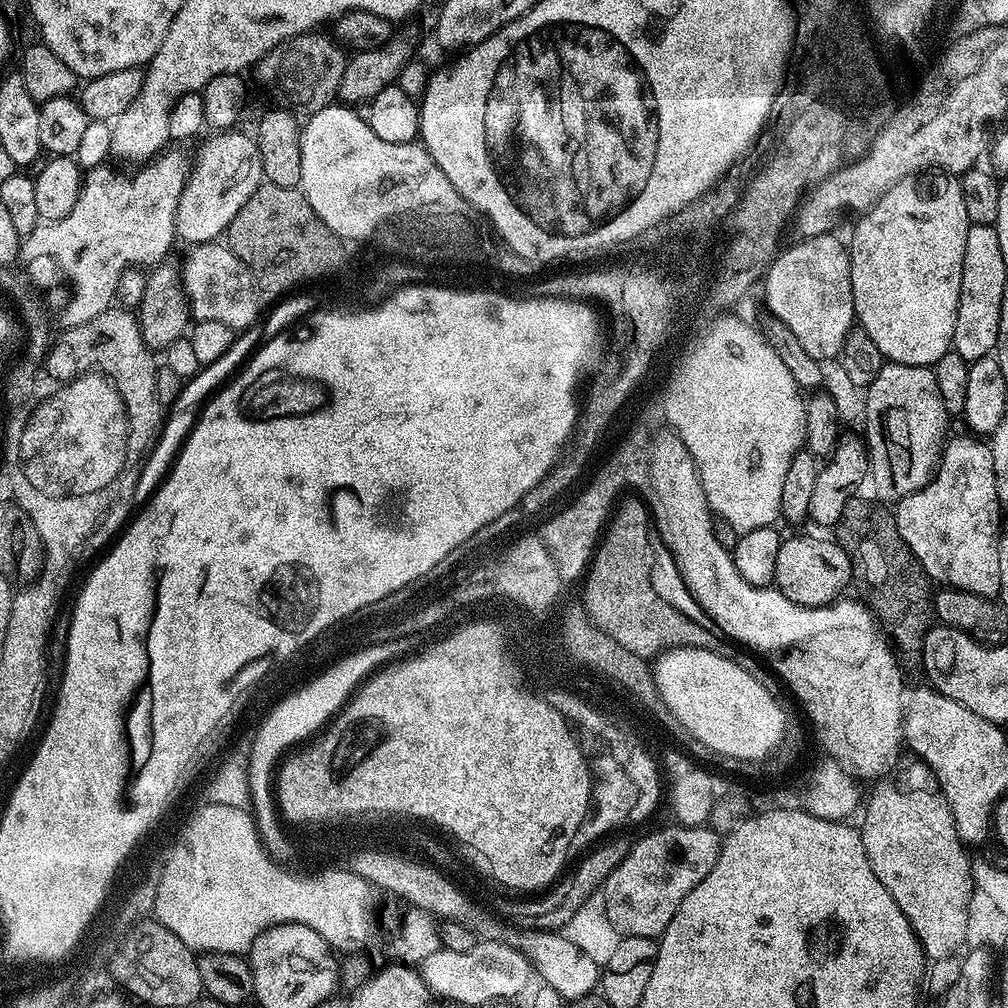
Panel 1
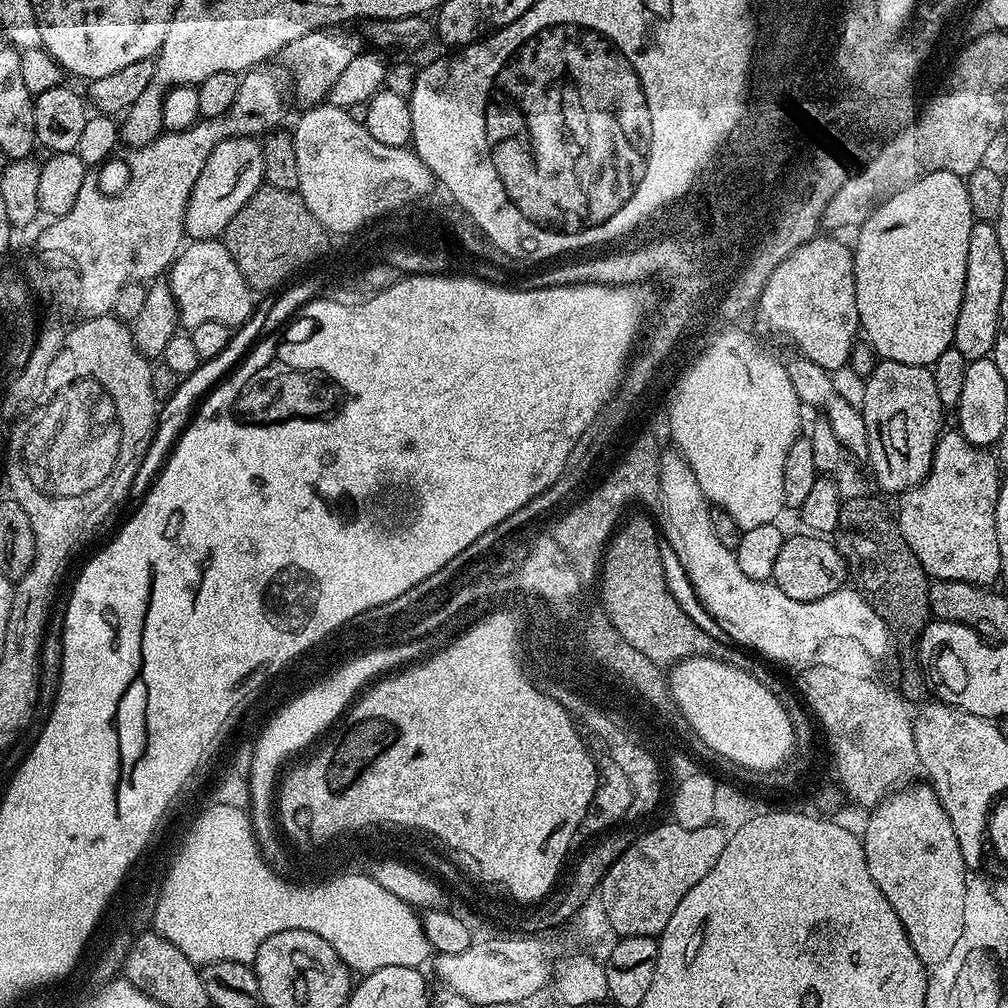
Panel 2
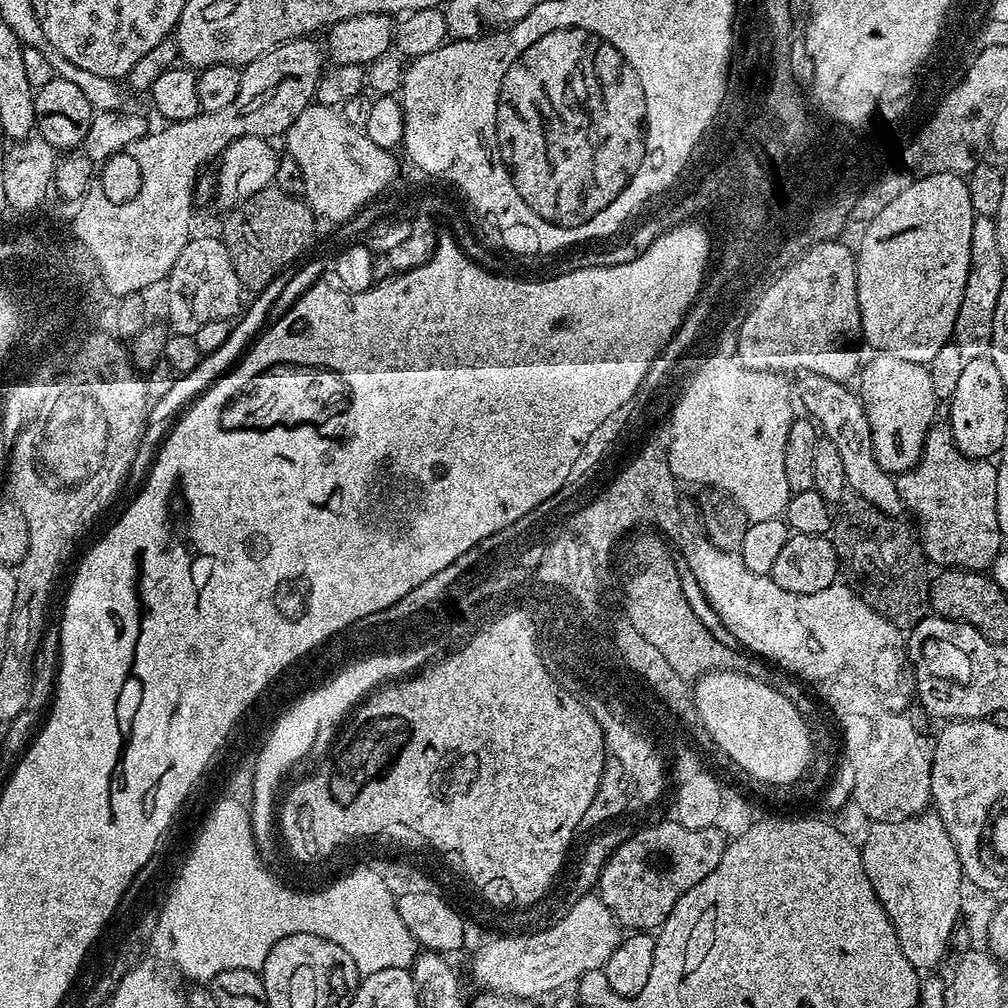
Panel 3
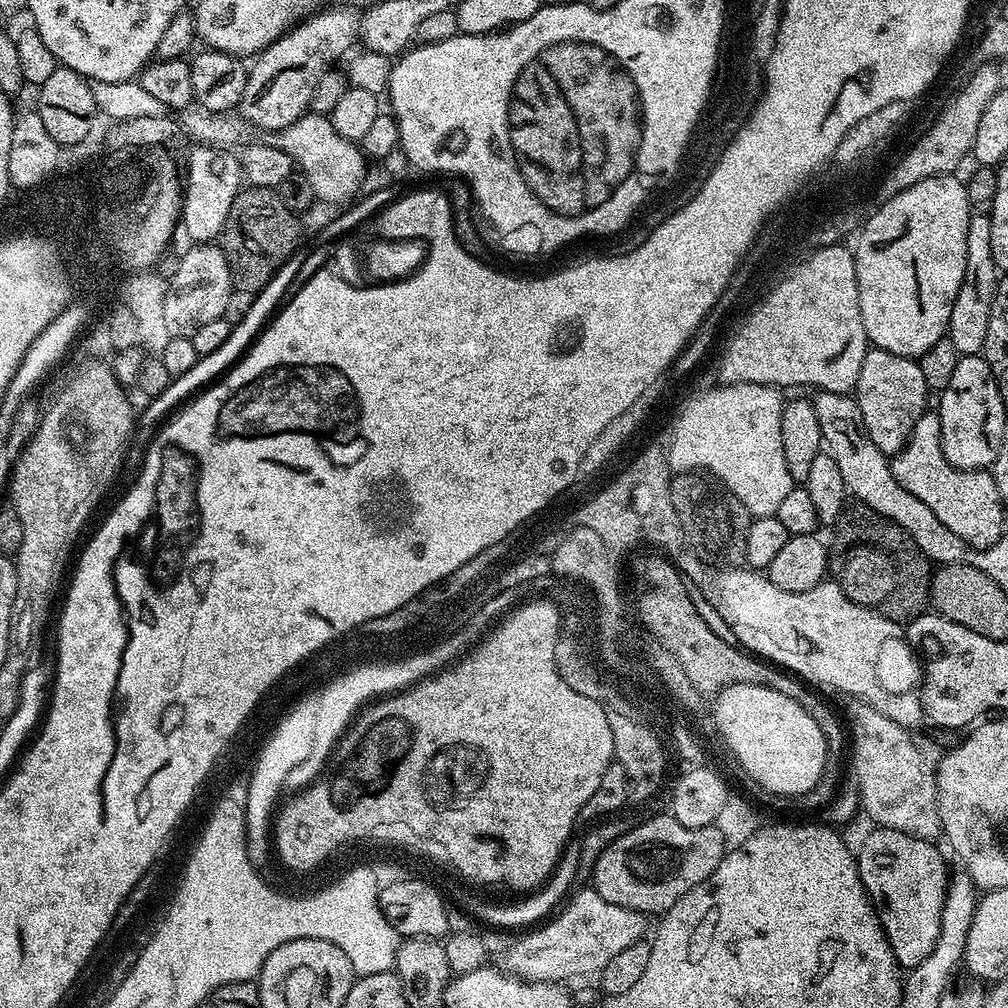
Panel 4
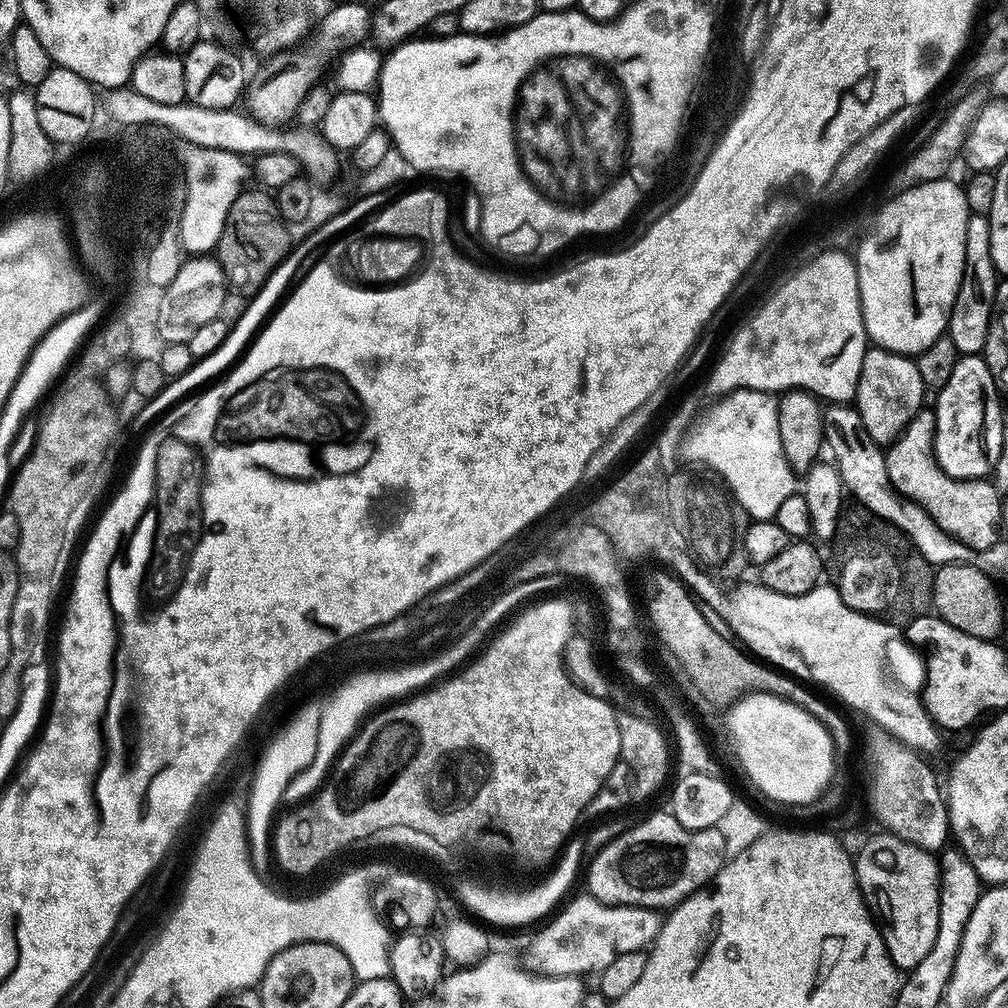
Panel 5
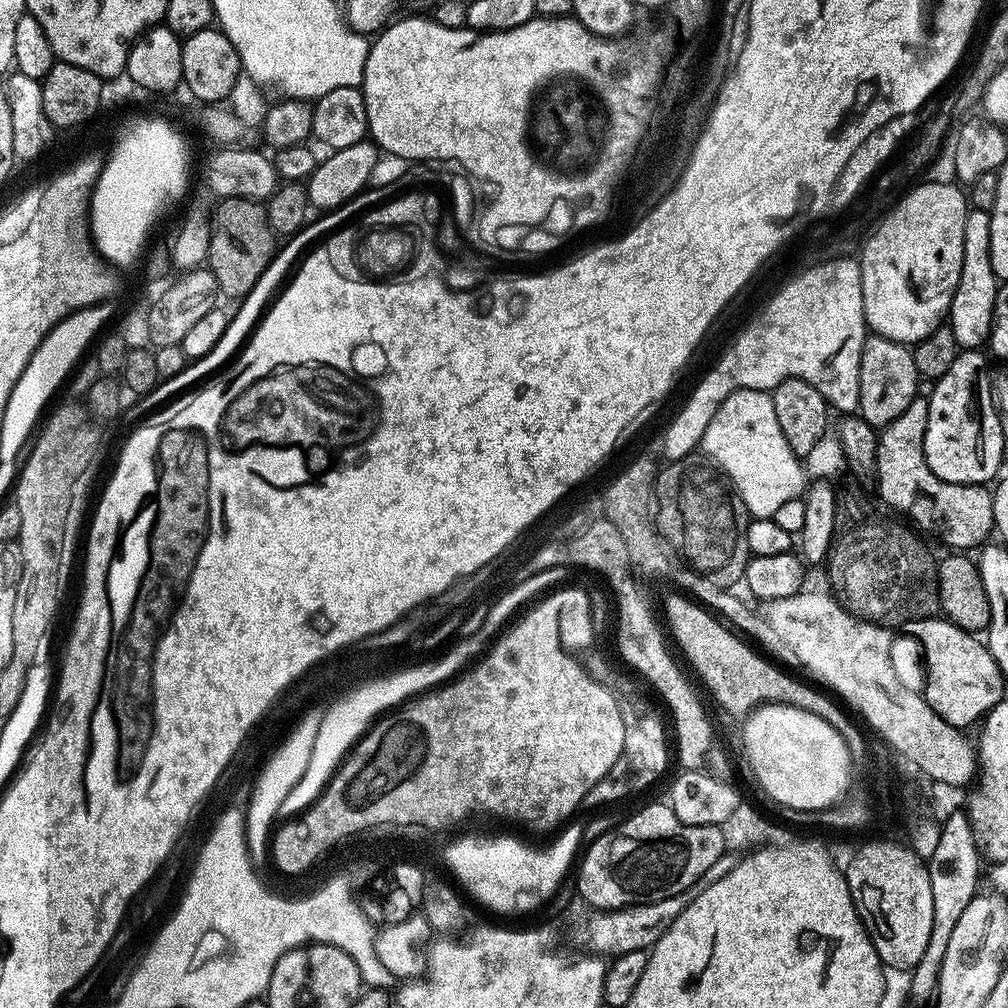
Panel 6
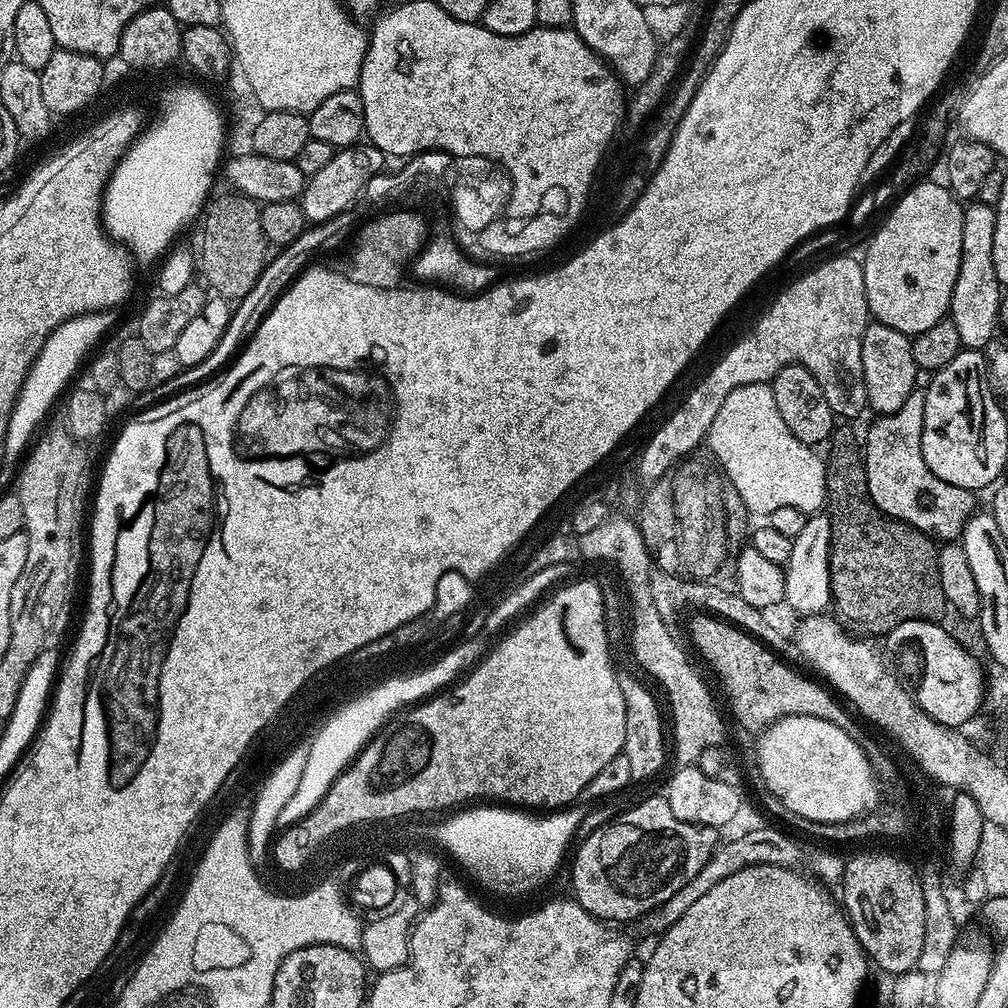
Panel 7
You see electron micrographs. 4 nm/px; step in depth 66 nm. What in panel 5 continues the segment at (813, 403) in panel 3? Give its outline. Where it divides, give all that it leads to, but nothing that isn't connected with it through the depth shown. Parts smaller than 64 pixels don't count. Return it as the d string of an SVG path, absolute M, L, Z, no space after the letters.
M831 405L824 414L825 439L831 448L835 467L842 480L843 487L856 496L861 507L874 513L875 516L890 522L894 527L906 534L917 550L926 558L928 564L937 568L946 563L965 563L977 567L989 576L1000 574L1000 566L992 564L992 552L996 552L996 544L985 551L976 551L972 547L959 543L948 536L932 518L928 516L920 504L905 502L890 485L886 474L885 451L871 438L869 431L862 426L861 416L855 407L849 405Z

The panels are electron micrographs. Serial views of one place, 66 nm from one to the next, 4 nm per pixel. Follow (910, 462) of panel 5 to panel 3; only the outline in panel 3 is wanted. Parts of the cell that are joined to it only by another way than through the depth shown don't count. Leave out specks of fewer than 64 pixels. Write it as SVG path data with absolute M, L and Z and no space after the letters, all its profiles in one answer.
M937 422L926 434L924 449L920 461L909 472L899 473L895 477L896 488L901 496L903 507L916 515L920 523L918 539L923 547L925 557L945 569L968 569L983 573L991 569L992 563L1002 551L1002 539L997 521L996 464L988 458L964 456L954 442L952 426L947 422Z

